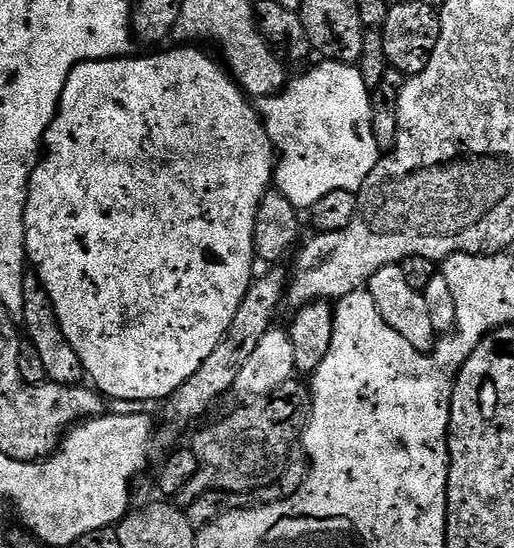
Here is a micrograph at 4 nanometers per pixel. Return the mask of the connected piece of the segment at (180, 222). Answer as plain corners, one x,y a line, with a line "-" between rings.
173,46
173,47
177,47
177,48
173,48
173,49
171,49
171,50
170,50
170,52
157,52
157,53
155,53
155,54
154,54
154,56
137,56
137,55
134,55
134,56
133,56
133,57
132,57
132,58
114,58
114,59
112,59
112,60
88,60
88,61
87,61
87,62
83,62
83,63
82,63
82,64
77,64
77,65
76,65
76,66
75,66
75,70
71,70
71,74
70,74
70,75
69,75
69,77
68,77
68,78
67,78
67,86
63,86
63,94
62,94
62,95
61,95
61,101
60,101
60,102
59,102
59,106
58,106
58,107
57,107
57,117
56,117
56,118
54,118
54,120
53,120
53,121
52,121
52,122
51,122
51,126
50,126
50,127
49,127
49,128
48,128
48,130
46,130
46,132
45,132
45,139
44,139
44,141
43,141
43,151
42,151
42,153
41,153
41,155
40,155
40,157
39,157
39,159
38,159
38,162
37,162
37,166
36,166
36,168
34,168
34,170
33,170
33,173
32,173
32,174
31,174
31,178
30,178
30,179
29,179
29,193
28,193
28,194
27,194
27,202
26,202
26,203
25,203
25,255
26,255
26,257
27,257
27,260
28,260
28,263
29,263
29,264
30,264
30,265
31,265
31,268
32,268
32,271
33,271
33,272
34,272
34,273
35,273
35,274
36,274
36,275
37,275
37,276
38,276
38,277
39,277
39,279
40,279
40,280
41,280
41,287
42,287
42,288
45,288
45,289
46,289
46,290
47,290
47,294
48,294
48,295
49,295
49,297
50,297
50,298
51,298
51,302
52,302
52,303
53,303
53,305
54,305
54,306
55,306
55,314
56,314
56,315
57,315
57,317
58,317
58,318
59,318
59,326
63,326
63,334
67,334
67,342
71,342
71,346
75,346
75,354
79,354
79,362
83,362
83,366
84,366
84,367
85,367
85,375
86,375
86,377
88,377
88,379
89,379
89,380
90,380
90,381
91,381
91,380
92,380
92,379
93,379
93,381
91,381
91,384
92,384
92,387
93,387
93,388
94,388
94,389
96,389
96,391
98,391
98,392
100,392
100,393
101,393
101,395
102,395
102,396
104,396
104,397
106,397
106,398
108,398
108,399
109,399
109,400
110,400
110,401
114,401
114,400
151,400
151,401
154,401
154,402
165,402
165,401
167,401
167,400
168,400
168,399
169,399
169,397
170,397
170,396
171,396
171,395
172,395
172,393
173,393
173,392
175,392
175,391
177,391
177,390
179,390
179,388
180,388
180,387
181,387
181,386
183,386
183,384
184,384
184,383
185,383
185,382
187,382
187,380
188,380
188,379
189,379
189,378
191,378
191,376
192,376
192,375
193,375
193,374
195,374
195,373
196,373
196,371
197,371
197,370
199,370
199,368
200,368
200,367
201,367
201,365
203,365
203,362
205,362
205,361
206,361
206,359
207,359
207,358
208,358
208,357
210,357
210,355
211,355
211,352
212,352
212,351
213,351
213,350
215,350
215,348
216,348
216,347
218,347
218,346
219,346
219,345
220,345
220,343
221,343
221,342
223,342
223,338
224,338
224,336
225,336
225,335
226,335
226,334
227,334
227,332
228,332
228,327
229,327
229,326
231,326
231,322
233,322
233,321
234,321
234,319
235,319
235,314
236,314
236,311
237,311
237,310
239,310
239,308
240,308
240,303
241,303
241,302
243,302
243,301
244,301
244,296
245,296
245,295
246,295
246,294
247,294
247,292
248,292
248,290
249,290
249,285
250,285
250,284
252,284
252,283
253,283
253,282
254,282
254,281
253,281
253,278
252,278
252,272
251,272
251,266
252,266
252,262
253,262
253,260
254,260
254,257
255,257
255,253
254,253
254,251
253,251
253,231
254,231
254,230
255,230
255,214
256,214
256,213
257,213
257,211
258,211
258,210
259,210
259,206
260,206
260,205
261,205
261,200
262,200
262,199
263,199
263,198
264,198
264,196
265,196
265,194
266,194
266,192
268,192
268,191
270,191
270,188
271,188
271,185
272,185
272,184
273,184
273,183
274,183
274,180
275,180
275,153
274,153
274,150
273,150
273,143
272,143
272,142
271,142
271,138
270,138
270,137
269,137
269,135
268,135
268,134
267,134
267,130
266,130
266,129
265,129
265,125
264,125
264,124
262,124
262,122
261,122
261,114
260,114
260,111
258,111
258,109
257,109
257,108
256,108
256,107
254,107
254,105
253,105
253,108
252,108
252,106
251,106
251,105
249,105
249,104
252,104
252,103
251,103
251,100
250,100
250,97
248,97
248,96
246,96
246,95
245,95
245,93
244,93
244,92
242,92
242,90
241,90
241,87
239,87
239,86
238,86
238,84
237,84
237,82
236,82
236,80
234,80
234,79
233,79
233,77
232,77
232,76
230,76
230,75
229,75
229,73
228,73
228,71
227,71
227,69
226,69
226,67
225,67
225,65
224,65
224,63
221,63
221,62
218,62
218,61
217,61
217,60
216,60
216,59
214,59
214,60
215,60
215,61
213,61
213,60
212,60
212,58
211,58
211,57
209,57
209,56
208,56
208,54
207,54
207,53
205,53
205,52
204,52
204,50
203,50
203,49
201,49
201,48
204,48
204,47
201,47
201,46

